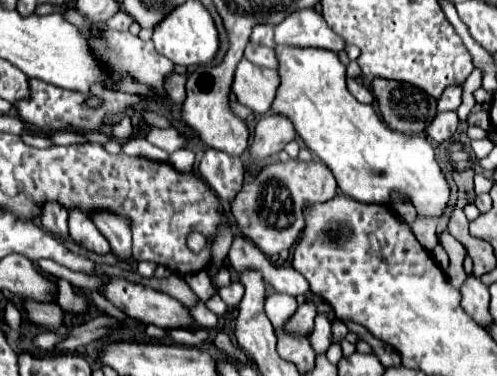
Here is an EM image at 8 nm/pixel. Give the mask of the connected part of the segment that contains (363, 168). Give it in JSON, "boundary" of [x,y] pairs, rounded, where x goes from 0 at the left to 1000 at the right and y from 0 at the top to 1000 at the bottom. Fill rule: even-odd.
{"boundary":[[[537,64],[509,74],[505,112],[541,117],[557,138],[565,165],[565,181],[561,181],[565,229],[549,271],[549,298],[569,303],[590,324],[598,356],[626,394],[626,404],[634,404],[666,447],[690,516],[734,543],[775,543],[775,548],[791,543],[791,516],[807,516],[835,553],[839,574],[879,580],[883,569],[891,569],[907,527],[907,495],[879,436],[871,388],[843,362],[819,362],[811,351],[787,346],[746,282],[714,266],[694,223],[694,176],[682,165],[674,138],[642,133],[642,128],[557,122],[549,117],[549,74]]]}

